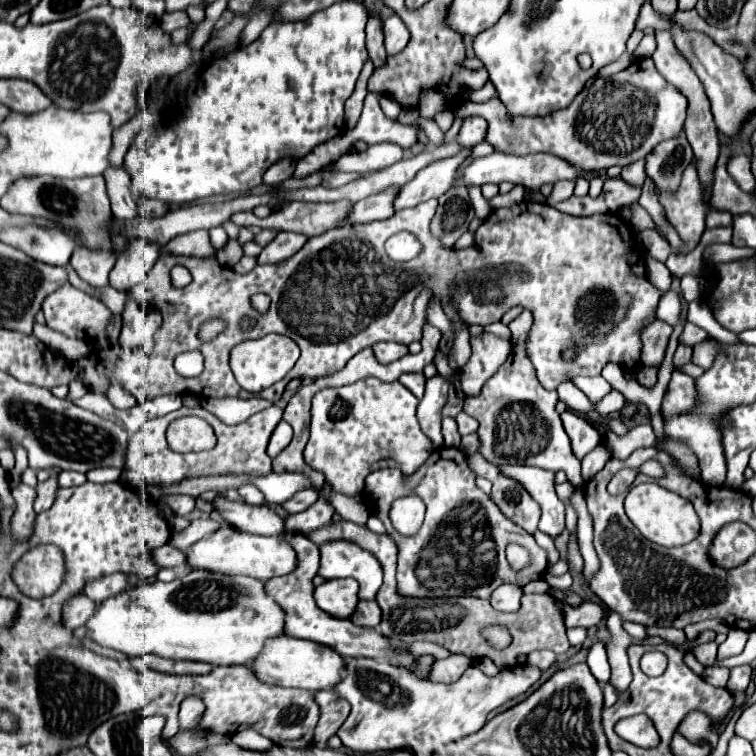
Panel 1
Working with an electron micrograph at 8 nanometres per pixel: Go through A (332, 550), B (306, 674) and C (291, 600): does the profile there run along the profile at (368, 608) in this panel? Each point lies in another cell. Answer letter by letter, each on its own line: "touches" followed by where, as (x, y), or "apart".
A: touches (366, 599)
B: apart
C: touches (361, 625)

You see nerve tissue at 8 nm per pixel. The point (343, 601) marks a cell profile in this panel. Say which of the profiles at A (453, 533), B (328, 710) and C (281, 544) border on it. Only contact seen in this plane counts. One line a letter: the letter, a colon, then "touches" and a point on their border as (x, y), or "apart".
A: apart
B: apart
C: apart

